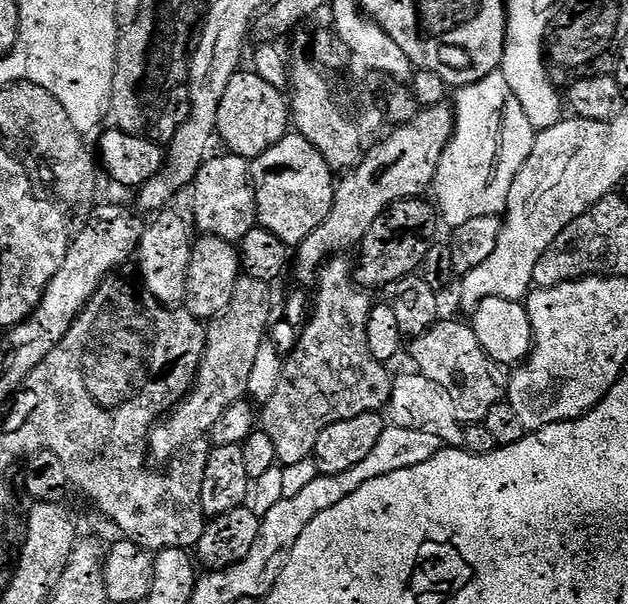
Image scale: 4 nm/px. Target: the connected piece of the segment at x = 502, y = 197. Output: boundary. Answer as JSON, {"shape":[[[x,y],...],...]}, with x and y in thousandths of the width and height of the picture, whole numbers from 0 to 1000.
{"shape":[[[798,121],[769,126],[756,139],[732,144],[726,156],[728,169],[720,171],[725,212],[686,310],[686,321],[696,326],[701,366],[715,377],[744,371],[744,364],[761,358],[803,356],[814,305],[839,258],[846,258],[852,227],[833,172],[826,172]]]}

